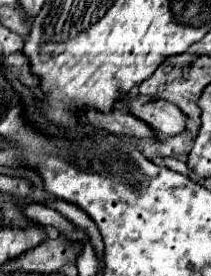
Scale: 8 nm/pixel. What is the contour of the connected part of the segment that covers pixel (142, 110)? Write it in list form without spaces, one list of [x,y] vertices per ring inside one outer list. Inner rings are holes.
[[[131,96],[129,110],[163,136],[177,136],[187,128],[187,116],[171,102],[149,96]]]

